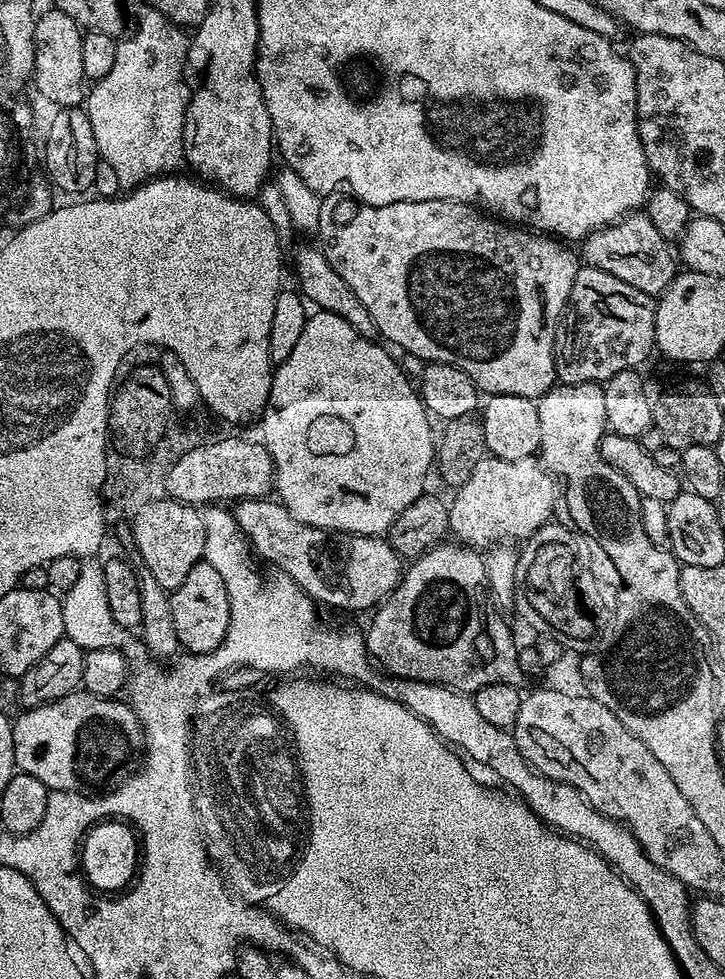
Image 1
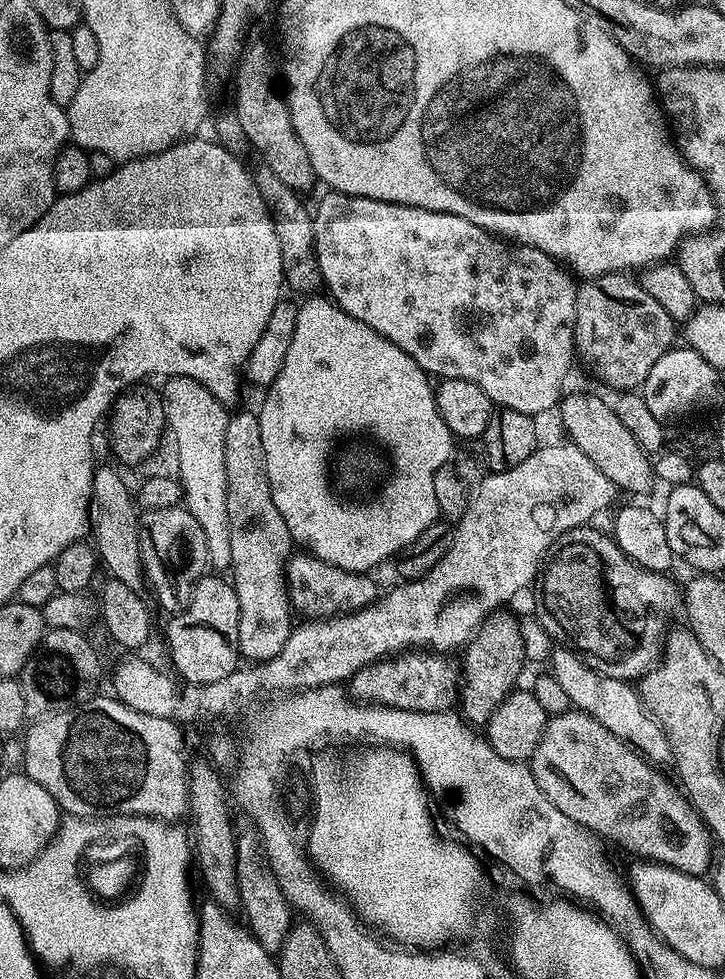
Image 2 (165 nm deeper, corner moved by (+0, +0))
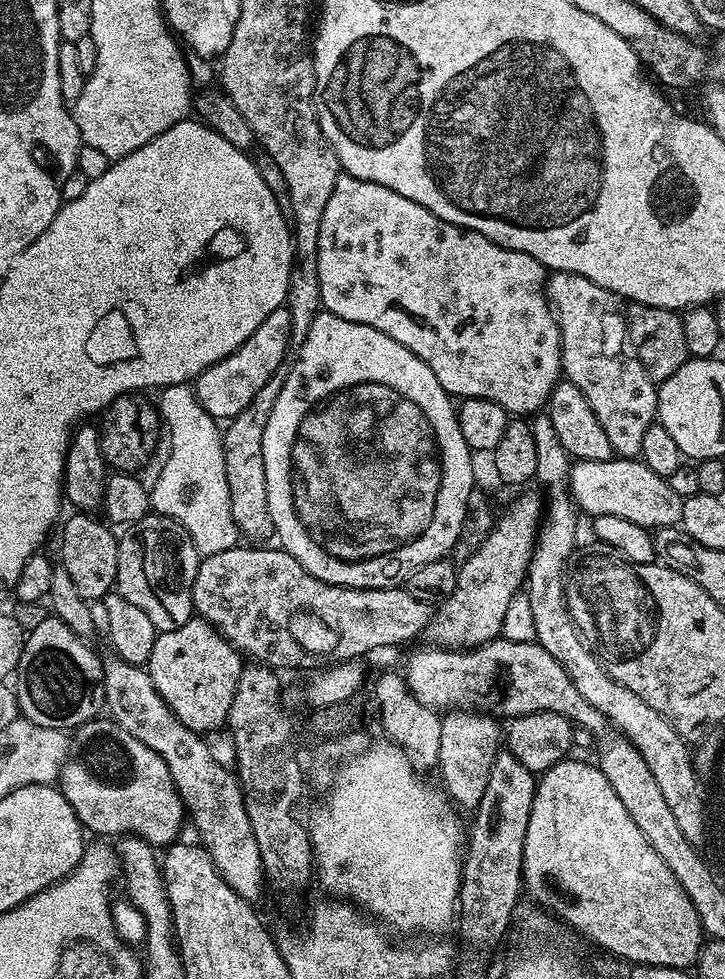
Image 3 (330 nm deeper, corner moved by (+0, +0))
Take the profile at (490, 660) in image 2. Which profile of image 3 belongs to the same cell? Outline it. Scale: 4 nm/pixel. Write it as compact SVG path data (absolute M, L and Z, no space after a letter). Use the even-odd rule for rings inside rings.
M455 709L446 712L442 717L440 747L438 749L439 783L449 801L461 813L475 813L482 802L486 782L490 779L490 766L499 751L498 742L502 740L502 730L491 715L476 710Z

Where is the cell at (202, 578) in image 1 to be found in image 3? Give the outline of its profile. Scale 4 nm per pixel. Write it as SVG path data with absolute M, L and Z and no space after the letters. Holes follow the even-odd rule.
M193 618L178 630L159 633L146 665L154 690L191 732L209 734L228 722L230 702L238 690L238 678L245 661L229 640L213 624Z

